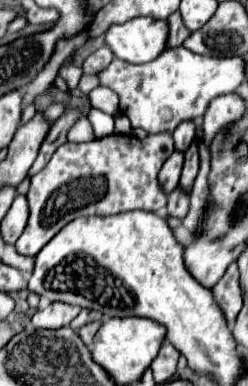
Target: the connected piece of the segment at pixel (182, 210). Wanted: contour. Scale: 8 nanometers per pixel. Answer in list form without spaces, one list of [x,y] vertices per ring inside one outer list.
[[[180,188],[170,192],[168,196],[168,216],[170,218],[184,218],[188,214],[188,194],[184,194]]]

